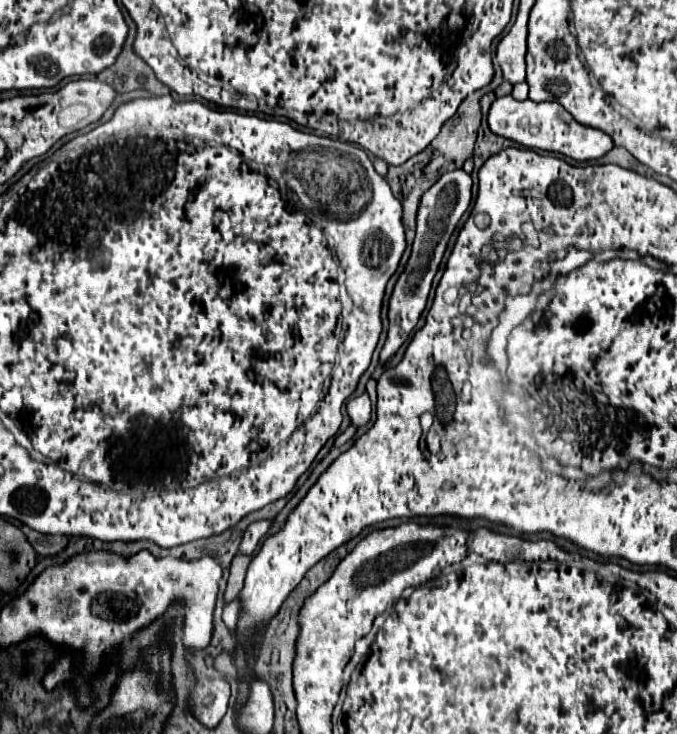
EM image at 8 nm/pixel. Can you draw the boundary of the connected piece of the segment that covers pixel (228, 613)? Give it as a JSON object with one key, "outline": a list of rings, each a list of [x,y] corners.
{"outline":[[[232,601],[232,603],[228,603],[228,605],[224,607],[222,619],[224,619],[224,623],[226,623],[226,627],[228,627],[230,631],[234,631],[234,629],[236,629],[238,613],[240,613],[240,603],[238,603],[238,601]]]}

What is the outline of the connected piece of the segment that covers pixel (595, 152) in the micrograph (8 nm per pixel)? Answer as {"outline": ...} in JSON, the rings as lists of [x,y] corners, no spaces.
{"outline":[[[512,95],[498,97],[490,107],[488,125],[496,135],[512,139],[528,149],[554,151],[554,153],[560,153],[560,155],[570,157],[574,161],[598,159],[614,147],[612,139],[604,131],[580,125],[560,103],[554,103],[554,101],[536,103],[530,99],[516,101]]]}

